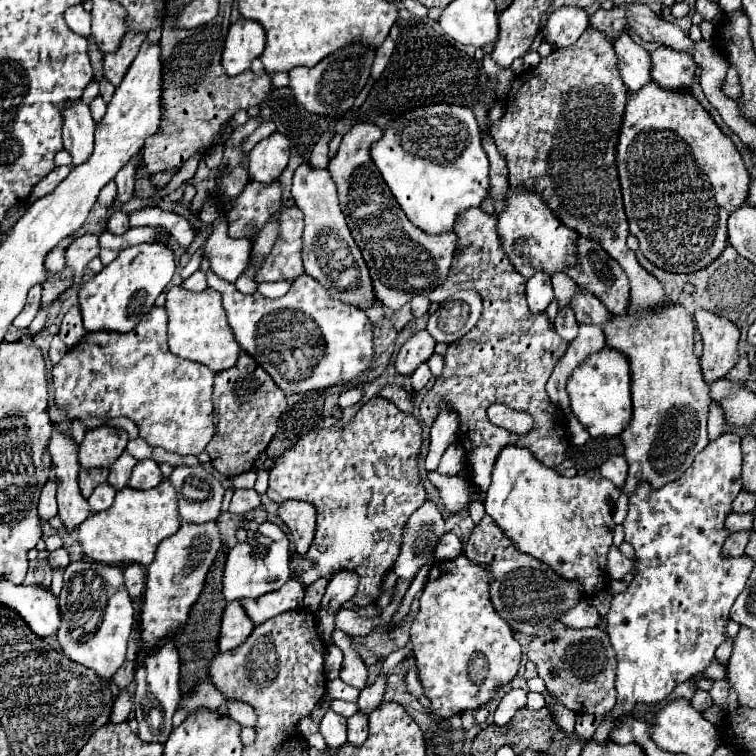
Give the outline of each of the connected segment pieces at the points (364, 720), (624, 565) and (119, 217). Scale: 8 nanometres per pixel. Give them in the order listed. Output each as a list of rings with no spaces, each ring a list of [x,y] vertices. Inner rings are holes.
[[[356,712],[348,718],[348,742],[360,746],[368,738],[368,716],[364,712]]]
[[[612,546],[610,552],[608,552],[608,576],[612,580],[622,580],[632,570],[634,570],[632,560],[622,556],[622,552],[616,546]]]
[[[116,210],[108,220],[108,232],[110,234],[124,234],[130,228],[128,214],[124,210]]]

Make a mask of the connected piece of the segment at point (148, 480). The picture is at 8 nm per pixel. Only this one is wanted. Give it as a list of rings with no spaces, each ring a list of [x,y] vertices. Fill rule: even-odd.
[[[140,460],[132,470],[130,488],[150,490],[150,488],[156,488],[162,480],[164,480],[164,476],[154,460]]]

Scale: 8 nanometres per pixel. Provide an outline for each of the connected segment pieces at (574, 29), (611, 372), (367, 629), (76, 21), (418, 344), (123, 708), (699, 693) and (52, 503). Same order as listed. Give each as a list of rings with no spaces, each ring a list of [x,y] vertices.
[[[564,6],[550,14],[542,28],[542,40],[554,48],[572,46],[588,28],[588,14],[582,8]]]
[[[604,348],[596,356],[586,358],[568,380],[568,394],[572,400],[572,412],[592,438],[614,438],[626,430],[632,420],[630,400],[630,366],[620,352]]]
[[[342,608],[342,612],[338,612],[336,628],[340,628],[342,632],[346,632],[350,636],[368,636],[374,630],[374,620],[358,616],[356,610]]]
[[[82,4],[70,6],[64,12],[64,20],[70,26],[70,30],[78,32],[80,36],[88,36],[90,34],[90,14],[82,8]]]
[[[426,330],[412,334],[412,338],[400,348],[396,356],[398,374],[410,376],[420,364],[428,362],[428,358],[434,354],[434,344],[434,338]]]
[[[120,690],[120,694],[114,698],[112,704],[112,714],[110,714],[110,722],[112,724],[120,724],[128,720],[128,714],[132,712],[132,698],[126,690]]]
[[[696,690],[694,698],[692,698],[692,706],[694,706],[698,712],[708,710],[708,708],[712,706],[712,698],[710,698],[710,694],[704,692],[704,690]]]
[[[50,478],[46,482],[46,486],[42,488],[42,496],[38,502],[38,514],[42,520],[50,520],[56,516],[58,506],[56,506],[56,488],[58,488],[58,480]]]

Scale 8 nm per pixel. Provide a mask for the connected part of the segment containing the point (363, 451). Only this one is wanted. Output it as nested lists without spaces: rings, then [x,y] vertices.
[[[374,396],[374,398],[370,398],[368,402],[364,402],[362,408],[356,412],[356,416],[354,416],[348,424],[344,424],[342,428],[332,426],[332,428],[312,430],[312,432],[304,434],[290,450],[286,450],[282,456],[278,456],[278,458],[274,460],[274,466],[272,466],[272,470],[270,470],[270,484],[268,484],[268,492],[266,492],[268,498],[274,500],[274,502],[278,502],[278,504],[280,504],[282,500],[288,500],[288,498],[292,498],[292,500],[302,500],[302,502],[312,504],[314,510],[316,510],[316,534],[314,534],[314,542],[312,542],[310,550],[306,552],[306,556],[296,556],[296,554],[294,554],[292,560],[290,560],[290,570],[300,578],[300,582],[302,582],[304,586],[310,586],[310,584],[316,582],[318,578],[330,580],[336,572],[350,570],[350,572],[356,572],[356,574],[360,576],[360,584],[358,584],[358,590],[356,590],[356,594],[354,594],[354,598],[352,598],[352,604],[354,604],[354,606],[362,606],[362,608],[374,604],[374,600],[376,600],[378,594],[380,594],[382,576],[392,570],[392,566],[394,566],[394,562],[396,562],[396,558],[398,558],[398,554],[400,554],[402,532],[404,532],[404,526],[406,526],[408,518],[428,500],[426,490],[424,490],[422,480],[420,480],[420,472],[418,472],[420,448],[422,448],[422,428],[420,428],[420,422],[418,422],[414,416],[406,416],[402,410],[398,410],[394,402],[390,402],[390,400],[382,398],[382,396]]]

